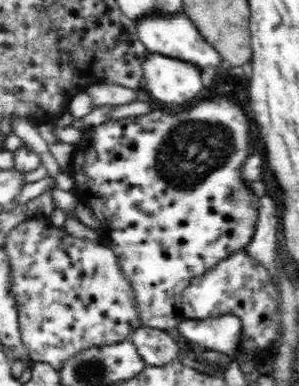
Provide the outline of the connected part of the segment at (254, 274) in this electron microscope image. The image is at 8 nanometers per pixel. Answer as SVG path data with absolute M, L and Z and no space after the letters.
M237 250L219 261L204 275L195 277L181 293L180 306L187 319L208 320L218 316L242 319L242 347L252 349L258 357L272 351L272 343L281 327L278 314L278 290L272 284L268 270L244 250Z

